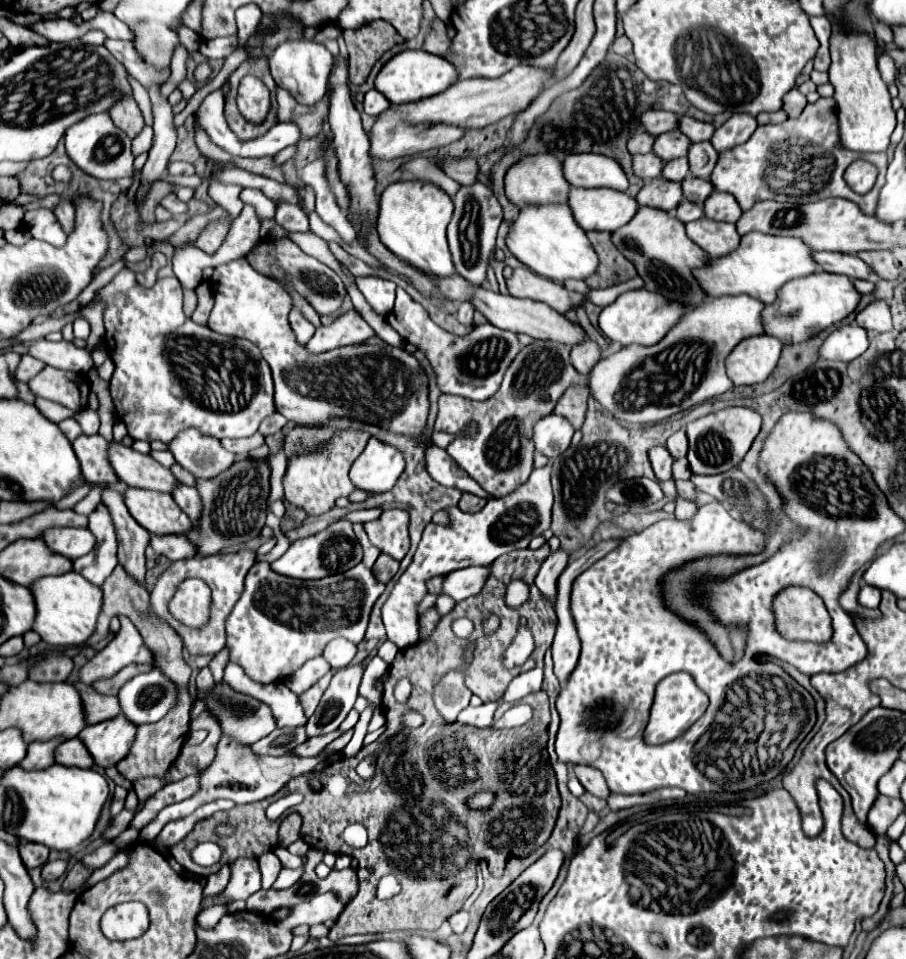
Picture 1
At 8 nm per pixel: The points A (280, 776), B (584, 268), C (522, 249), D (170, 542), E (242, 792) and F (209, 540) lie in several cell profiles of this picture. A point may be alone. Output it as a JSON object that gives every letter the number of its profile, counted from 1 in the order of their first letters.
{"A":1,"B":2,"C":2,"D":3,"E":1,"F":4}

